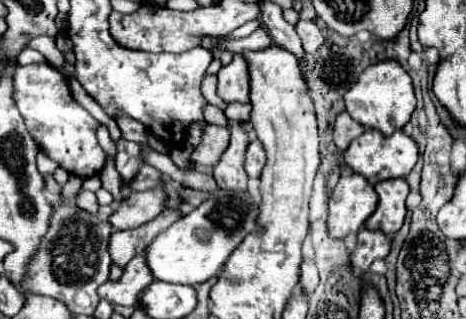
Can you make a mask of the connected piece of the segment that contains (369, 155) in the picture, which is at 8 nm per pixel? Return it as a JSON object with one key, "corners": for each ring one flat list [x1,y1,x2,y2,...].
{"corners":[[401,129,389,137,381,137,381,133,375,133,375,131,365,131,361,137,351,141,349,149,343,153,343,159,351,171,363,175,371,185,377,185,379,181,385,181,385,179,407,177,413,165,417,163,417,153,419,153,417,143]]}

